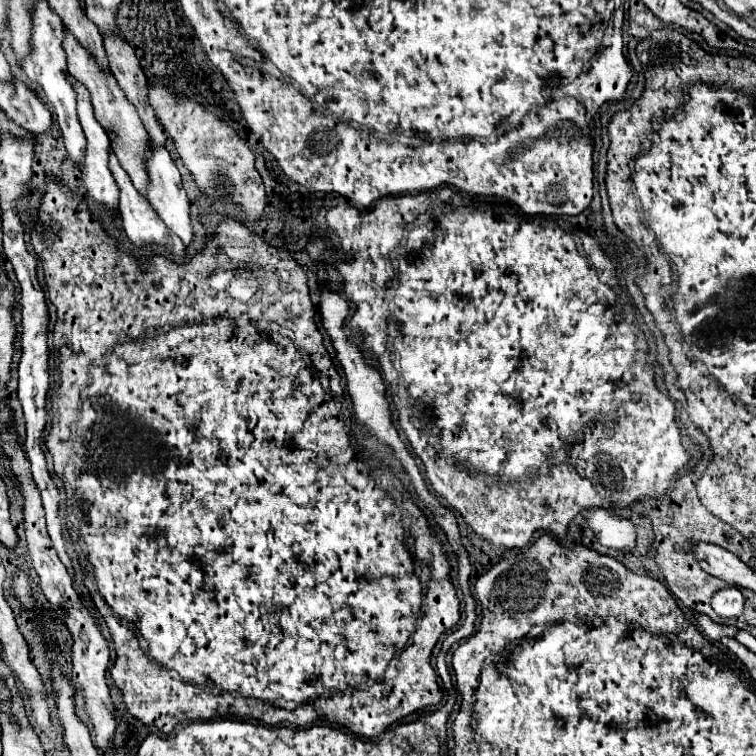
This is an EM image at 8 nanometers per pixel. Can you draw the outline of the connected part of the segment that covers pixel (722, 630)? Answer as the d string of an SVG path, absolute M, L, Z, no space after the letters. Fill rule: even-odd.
M695 613L695 617L697 617L697 621L699 621L701 633L703 633L709 641L721 641L723 637L735 637L735 633L737 633L737 627L733 627L733 625L719 625L719 623L711 621L707 615Z

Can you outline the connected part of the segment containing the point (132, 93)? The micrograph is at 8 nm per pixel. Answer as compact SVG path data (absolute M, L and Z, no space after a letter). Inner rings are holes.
M121 35L105 37L103 41L105 41L105 51L109 57L111 73L115 75L119 87L123 87L123 93L127 95L127 99L131 99L131 105L139 111L139 119L145 131L149 133L153 145L165 147L165 133L149 103L147 77L139 65L139 59L135 57L135 51L125 43Z

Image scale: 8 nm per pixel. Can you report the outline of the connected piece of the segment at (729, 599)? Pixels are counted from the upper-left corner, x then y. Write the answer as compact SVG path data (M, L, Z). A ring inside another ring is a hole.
M721 589L713 595L711 607L725 619L737 619L745 613L745 599L739 589Z

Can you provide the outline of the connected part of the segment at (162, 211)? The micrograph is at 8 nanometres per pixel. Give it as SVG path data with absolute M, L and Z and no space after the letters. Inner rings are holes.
M153 149L153 155L147 163L147 171L149 171L149 203L155 209L155 213L159 215L159 219L167 225L167 229L171 233L175 233L185 247L189 247L193 243L193 227L191 227L191 209L189 209L189 199L187 193L181 185L181 175L179 169L175 167L171 155L167 153L167 149Z

